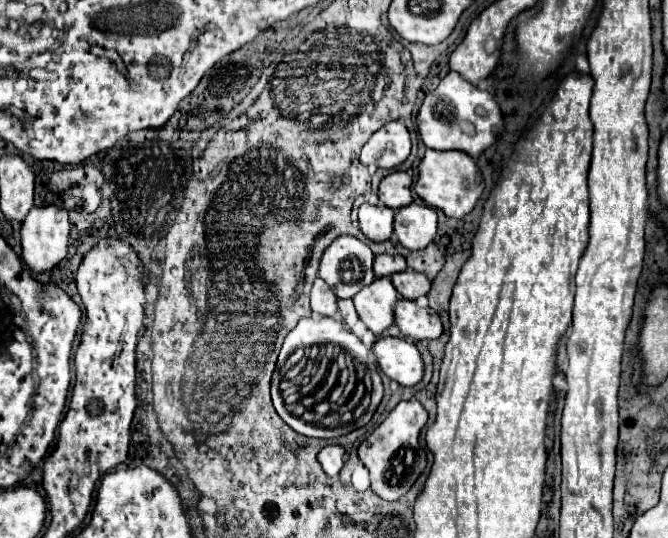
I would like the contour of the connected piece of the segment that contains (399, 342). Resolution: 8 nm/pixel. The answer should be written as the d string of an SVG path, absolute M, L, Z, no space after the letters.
M382 336L374 342L372 352L378 360L380 370L400 386L414 386L422 380L424 364L414 344L408 344L402 338Z

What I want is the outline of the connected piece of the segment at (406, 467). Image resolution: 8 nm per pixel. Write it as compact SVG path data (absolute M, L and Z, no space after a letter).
M418 400L400 402L386 420L358 446L358 456L370 470L372 490L384 500L398 500L404 496L426 466L426 452L418 444L420 430L426 426L428 412Z

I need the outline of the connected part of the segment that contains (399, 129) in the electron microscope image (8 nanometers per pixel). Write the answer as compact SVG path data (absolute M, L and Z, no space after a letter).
M388 122L370 136L362 148L360 162L376 164L380 168L394 168L410 154L410 134L402 122Z

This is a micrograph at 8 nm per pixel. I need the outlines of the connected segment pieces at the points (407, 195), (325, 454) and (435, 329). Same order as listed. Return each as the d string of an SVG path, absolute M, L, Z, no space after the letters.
M392 172L380 182L380 202L388 208L402 208L412 202L412 178L406 172Z
M330 444L318 452L318 462L322 464L322 468L328 476L336 476L340 472L340 468L344 466L342 456L344 456L344 448L338 444Z
M404 298L396 302L394 324L400 328L402 336L414 340L432 340L442 334L440 316L432 308L418 308L416 302Z

